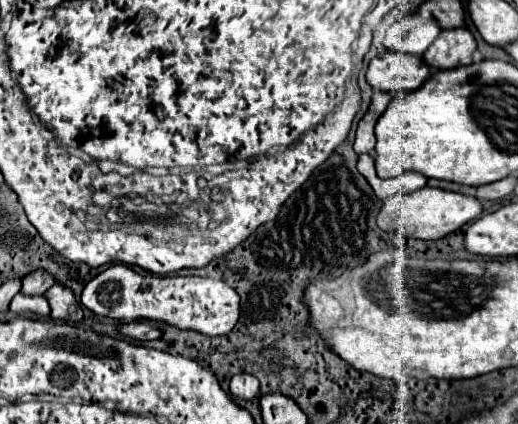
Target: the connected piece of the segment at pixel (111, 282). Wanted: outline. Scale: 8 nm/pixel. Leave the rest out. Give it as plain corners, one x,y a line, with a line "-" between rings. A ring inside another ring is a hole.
115,264
97,274
81,294
81,304
93,314
115,320
153,320
181,330
195,330
205,336
225,336
239,320
237,292
215,278
201,276
141,276
127,266

